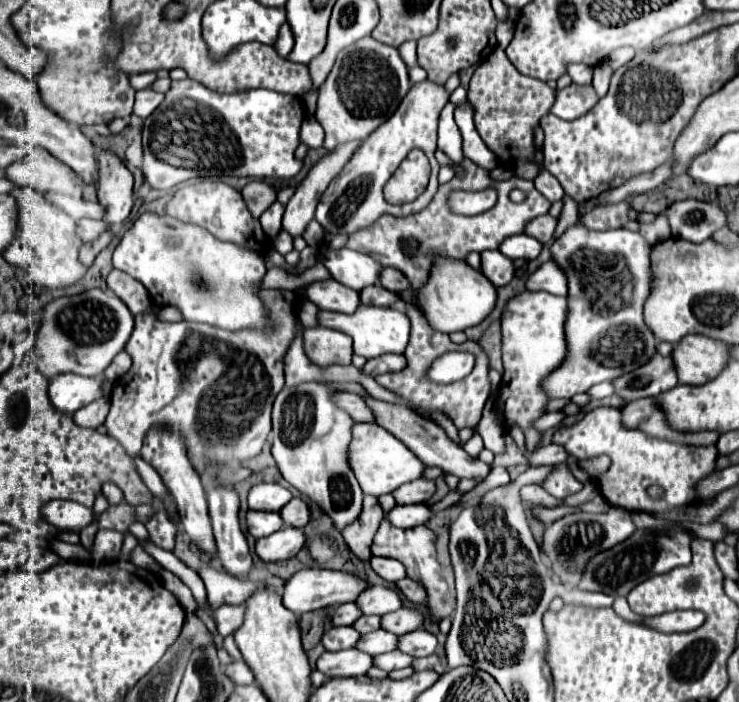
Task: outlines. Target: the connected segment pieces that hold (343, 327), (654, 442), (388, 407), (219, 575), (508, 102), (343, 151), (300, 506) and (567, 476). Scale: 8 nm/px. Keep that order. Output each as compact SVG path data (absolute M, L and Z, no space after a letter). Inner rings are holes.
M360 306L354 314L338 314L338 312L320 312L318 316L320 326L336 328L354 340L354 352L364 358L376 358L382 354L404 354L408 338L410 338L410 320L404 312L398 312L398 308L372 308L372 306Z
M612 406L594 408L586 412L580 422L572 426L560 426L560 430L554 434L554 444L560 442L576 460L608 454L612 458L612 466L606 474L598 478L602 496L612 506L622 506L630 512L648 514L656 514L664 508L674 508L680 504L692 504L692 484L696 484L700 476L708 476L708 472L714 470L714 460L718 454L714 444L688 446L654 438L638 428L628 428L622 422L622 410ZM646 486L660 486L664 490L664 496L650 498Z
M364 398L366 404L372 408L374 416L376 416L376 424L384 426L390 434L394 434L398 440L402 440L410 450L416 452L416 456L426 464L426 466L438 466L442 468L446 474L454 474L458 478L486 478L486 474L490 472L488 464L482 464L478 458L472 458L464 452L464 448L456 442L452 442L444 428L438 426L436 422L422 418L418 412L412 412L410 408L404 406L396 406L396 404L388 404L376 398Z
M180 530L180 534L176 536L174 554L180 560L184 560L188 566L192 566L194 570L198 570L200 578L206 584L208 604L210 604L212 612L216 612L218 606L222 606L222 604L234 604L234 606L242 604L256 588L266 587L269 590L275 591L282 588L286 583L286 580L282 578L275 576L266 577L263 572L259 573L260 568L253 568L246 579L238 579L236 576L230 576L224 570L208 568L196 554L188 552L188 546L190 544L184 538L184 530Z
M496 48L488 60L484 60L468 88L468 100L474 106L474 122L476 130L486 142L486 146L500 156L502 162L514 160L516 162L516 174L526 180L534 180L538 174L538 166L532 162L534 154L534 136L532 130L540 122L544 114L548 114L548 108L552 106L552 96L556 92L542 80L522 76L508 60L502 48Z
M344 144L344 148L336 148L328 156L324 156L306 176L306 180L296 188L296 194L286 204L286 212L282 218L282 228L292 236L302 236L308 222L314 218L314 210L318 204L320 194L330 184L330 180L340 172L340 166L348 162L352 152L360 146L356 144Z
M292 498L282 510L280 514L284 516L284 522L288 526L294 526L294 528L304 528L310 520L310 508L304 500L300 498Z
M558 464L554 468L554 472L546 478L544 482L544 488L546 492L550 492L554 498L566 498L566 496L572 496L576 492L582 490L582 484L568 472L568 466L566 464Z

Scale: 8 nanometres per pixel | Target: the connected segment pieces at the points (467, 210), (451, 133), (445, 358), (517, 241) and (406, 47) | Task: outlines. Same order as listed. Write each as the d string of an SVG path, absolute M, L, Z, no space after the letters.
M494 188L468 192L468 190L454 190L448 196L452 202L452 212L456 214L482 214L492 208L497 201L497 192Z
M448 102L439 117L437 148L450 158L452 164L458 164L463 159L462 136L452 112L454 104Z
M448 352L438 356L430 368L428 378L438 384L452 384L466 378L476 364L476 356L470 352Z
M528 234L508 236L508 240L504 240L504 244L500 246L500 252L512 260L516 260L516 258L534 260L534 258L538 258L540 250L542 250L542 244Z
M416 42L402 44L402 46L398 48L398 52L400 52L400 56L402 56L402 60L406 62L408 68L412 68L412 66L418 64L418 58L416 58Z

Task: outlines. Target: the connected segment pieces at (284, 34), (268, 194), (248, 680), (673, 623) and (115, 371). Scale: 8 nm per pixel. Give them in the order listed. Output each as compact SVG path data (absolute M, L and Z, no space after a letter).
M282 24L280 28L280 34L278 34L278 40L274 44L278 56L282 58L288 58L288 52L292 52L292 46L294 46L294 40L292 40L292 30L288 28L288 24Z
M252 180L242 188L242 198L254 218L260 218L260 214L276 200L276 192L268 188L268 184L260 184L260 180Z
M232 662L226 666L228 668L228 676L232 676L232 680L236 680L236 684L254 684L254 672L250 670L250 666L246 662Z
M674 610L674 612L666 612L660 616L652 616L646 618L644 624L662 630L662 632L690 632L696 630L698 626L702 626L706 620L706 616L698 610Z
M120 352L120 354L112 360L112 364L104 370L104 376L110 378L110 380L118 380L118 378L124 376L128 370L130 370L130 356L128 356L126 352Z

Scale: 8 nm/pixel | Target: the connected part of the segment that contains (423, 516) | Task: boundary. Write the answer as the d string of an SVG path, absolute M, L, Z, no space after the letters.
M410 504L410 506L394 506L388 512L388 520L390 524L394 524L396 528L414 528L414 526L422 526L432 518L432 510L428 504Z

